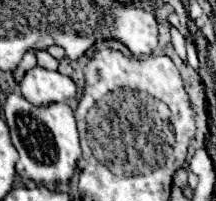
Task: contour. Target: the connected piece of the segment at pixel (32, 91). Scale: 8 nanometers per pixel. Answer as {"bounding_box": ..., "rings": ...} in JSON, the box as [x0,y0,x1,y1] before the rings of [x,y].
{"bounding_box":[19,65,75,105],"rings":[[[35,65],[19,79],[21,95],[33,105],[47,105],[75,97],[75,83],[59,71],[47,71]]]}

